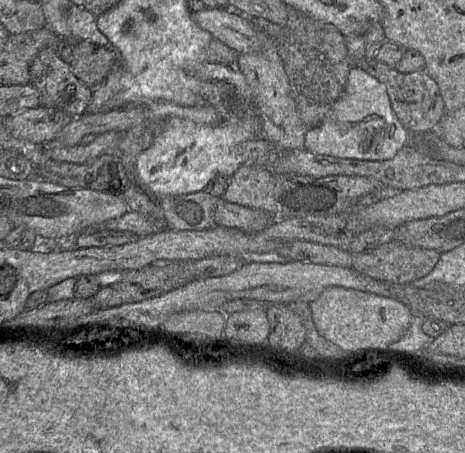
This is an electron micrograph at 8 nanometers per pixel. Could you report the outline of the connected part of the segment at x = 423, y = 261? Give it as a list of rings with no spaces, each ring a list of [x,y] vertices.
[[[394,239],[389,243],[379,245],[368,254],[351,252],[351,268],[379,281],[394,284],[411,284],[429,274],[440,260],[440,256],[441,253],[437,250],[410,247]]]

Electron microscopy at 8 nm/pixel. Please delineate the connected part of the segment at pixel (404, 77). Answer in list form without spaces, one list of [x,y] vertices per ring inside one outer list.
[[[375,59],[355,60],[354,67],[361,68],[385,85],[392,110],[410,133],[429,132],[438,127],[446,115],[447,111],[439,87],[427,74],[425,68],[411,73],[401,73],[396,68],[390,68]]]

